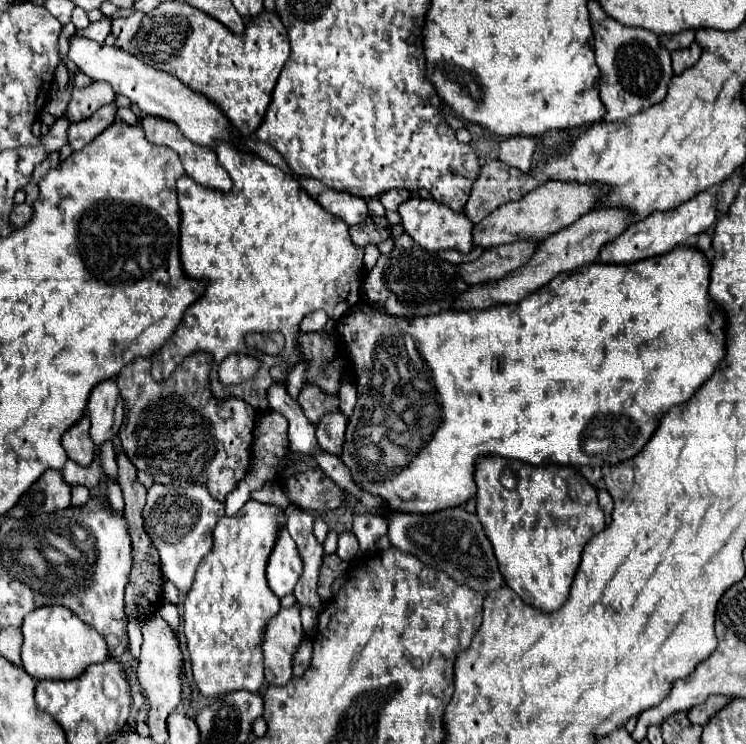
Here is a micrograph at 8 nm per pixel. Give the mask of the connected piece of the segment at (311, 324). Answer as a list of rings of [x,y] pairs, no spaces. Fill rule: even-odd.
[[[313,311],[301,321],[299,327],[301,327],[301,331],[321,331],[325,327],[327,319],[329,317],[325,315],[325,311]]]

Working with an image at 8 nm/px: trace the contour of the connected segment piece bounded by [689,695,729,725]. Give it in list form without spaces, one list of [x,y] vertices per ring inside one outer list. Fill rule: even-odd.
[[[711,695],[705,703],[701,703],[701,705],[689,709],[689,719],[691,719],[691,723],[703,725],[703,723],[707,723],[719,709],[723,709],[727,703],[729,703],[729,697]]]

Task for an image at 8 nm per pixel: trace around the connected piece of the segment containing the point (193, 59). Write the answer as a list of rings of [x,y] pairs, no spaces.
[[[183,1],[161,3],[151,13],[135,11],[127,17],[117,17],[111,33],[115,45],[123,51],[137,55],[149,65],[159,65],[159,69],[179,77],[191,89],[207,95],[245,137],[251,137],[261,125],[277,75],[291,51],[287,31],[275,13],[259,13],[247,23],[245,33],[235,35],[223,23]]]

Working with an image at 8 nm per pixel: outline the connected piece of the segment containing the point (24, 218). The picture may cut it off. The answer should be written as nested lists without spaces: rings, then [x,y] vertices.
[[[23,203],[23,205],[15,205],[13,211],[11,211],[11,217],[9,217],[11,227],[13,227],[13,229],[23,227],[23,225],[29,221],[29,215],[31,215],[31,213],[33,213],[31,205],[27,205],[27,203]]]

